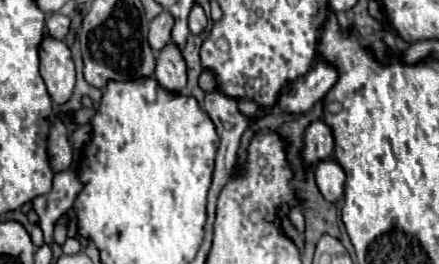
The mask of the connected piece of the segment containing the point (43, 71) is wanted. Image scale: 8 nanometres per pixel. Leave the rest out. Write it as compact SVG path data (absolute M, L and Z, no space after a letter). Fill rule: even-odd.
M50 35L40 43L40 75L48 87L50 99L58 105L68 103L76 85L74 61L70 49Z

